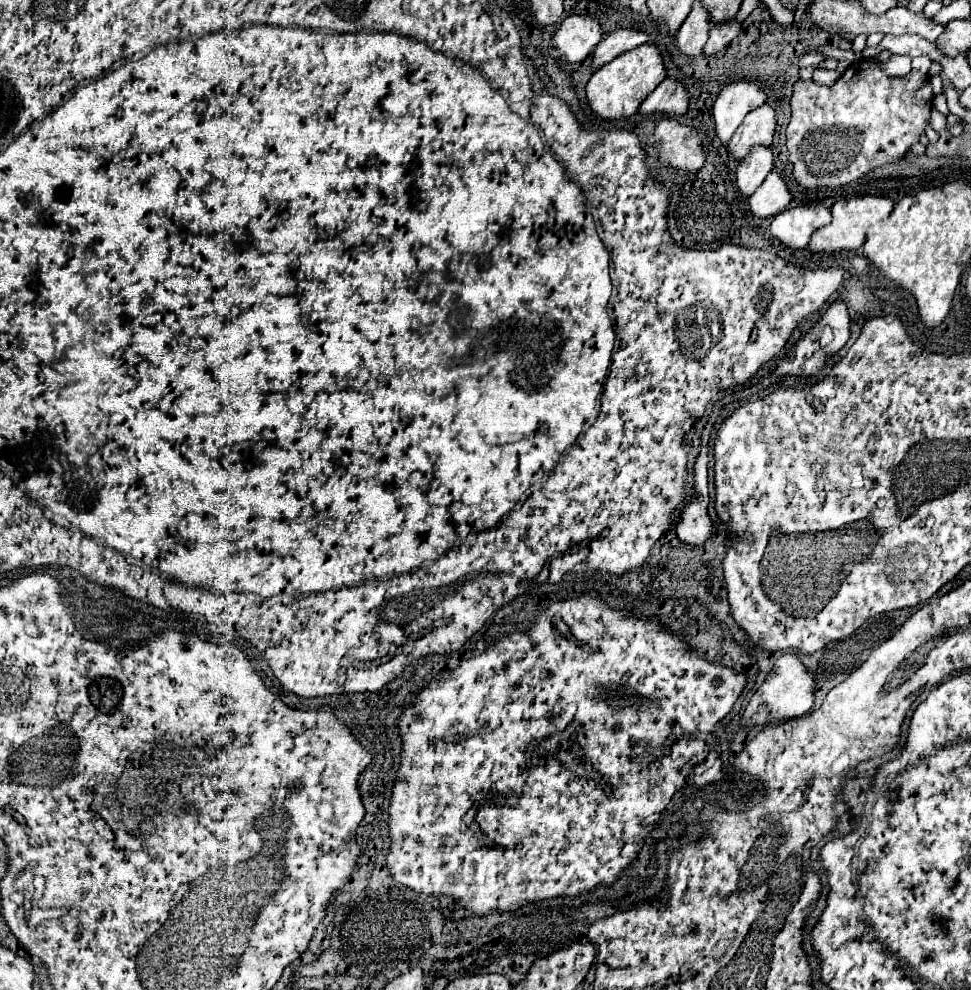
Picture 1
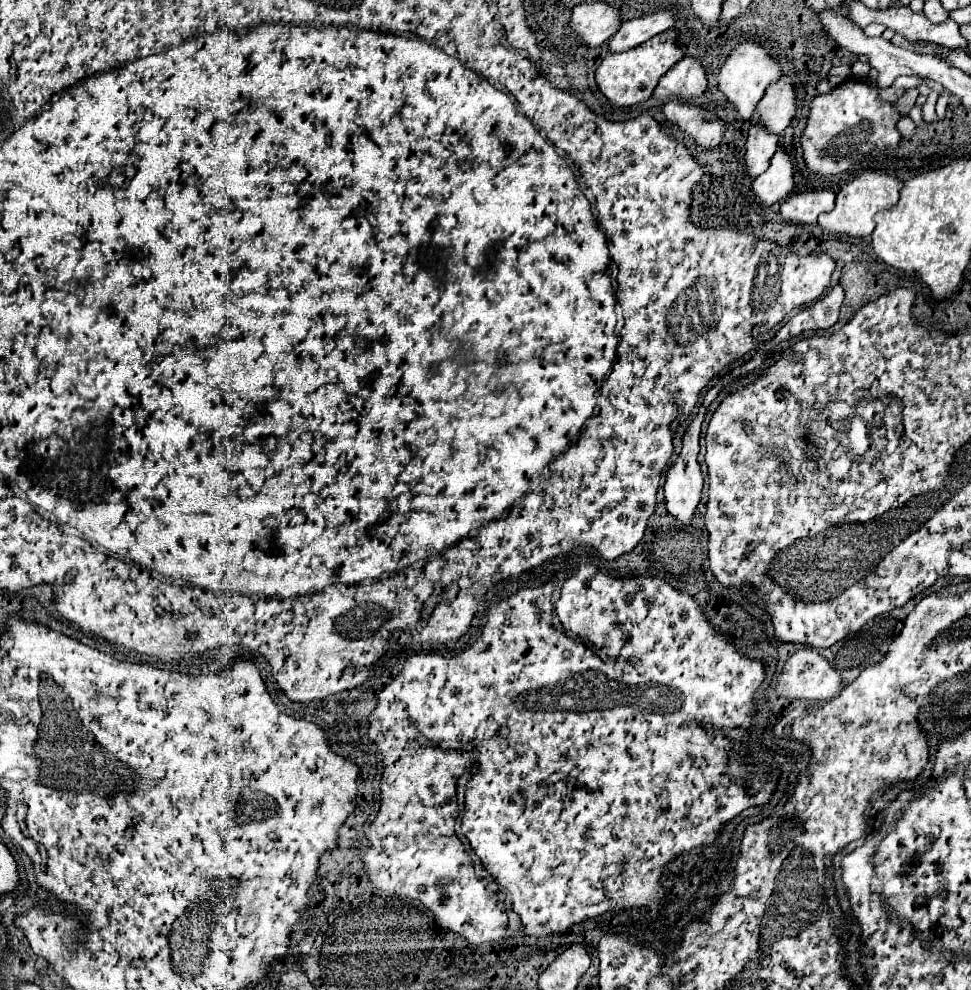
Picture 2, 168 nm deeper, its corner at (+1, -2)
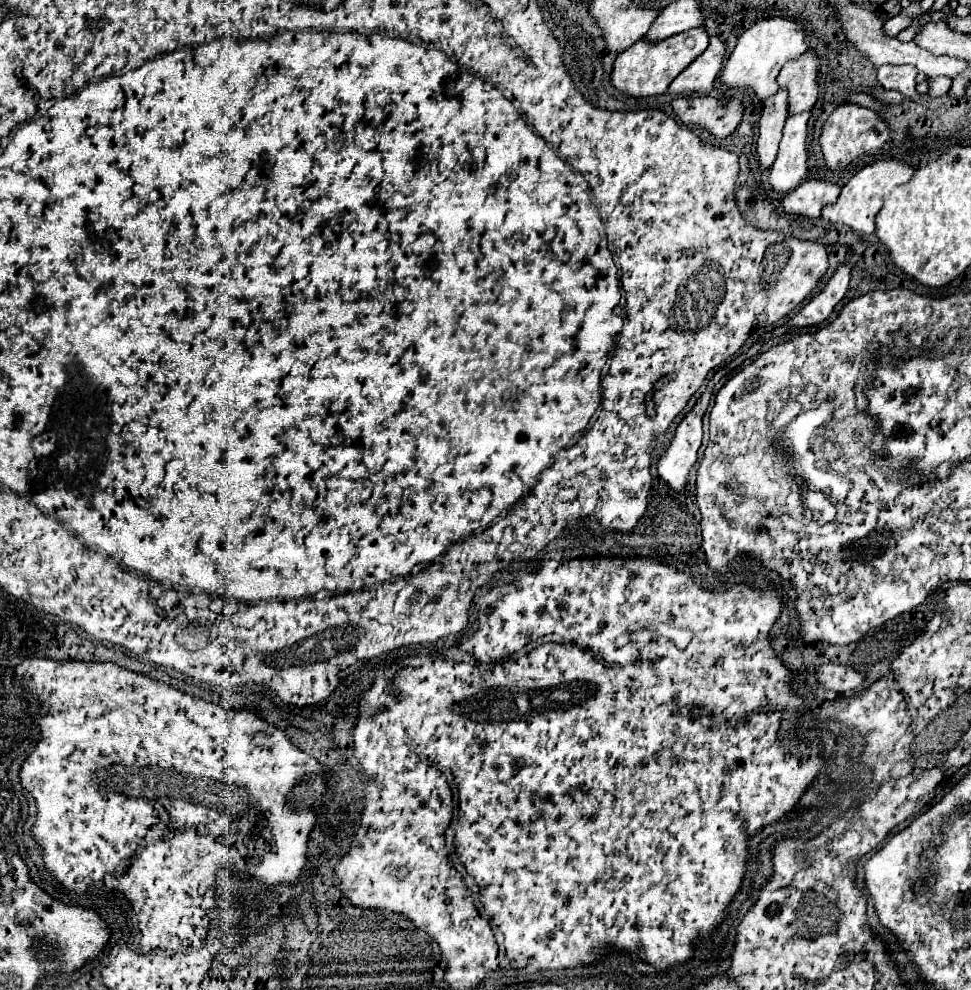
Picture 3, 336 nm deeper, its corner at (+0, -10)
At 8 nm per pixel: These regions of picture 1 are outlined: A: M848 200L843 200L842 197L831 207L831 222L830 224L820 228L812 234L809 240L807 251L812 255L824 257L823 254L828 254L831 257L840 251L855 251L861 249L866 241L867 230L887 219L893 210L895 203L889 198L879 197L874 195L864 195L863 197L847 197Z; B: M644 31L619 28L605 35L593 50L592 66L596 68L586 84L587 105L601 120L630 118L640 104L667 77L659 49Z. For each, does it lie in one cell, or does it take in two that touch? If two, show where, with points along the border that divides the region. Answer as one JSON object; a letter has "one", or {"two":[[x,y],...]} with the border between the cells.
{"A":"one","B":{"two":[[649,42],[641,43],[617,55],[596,70]]}}

